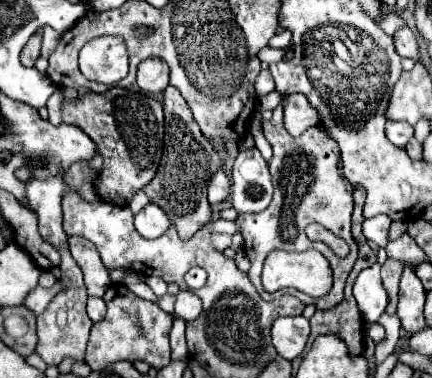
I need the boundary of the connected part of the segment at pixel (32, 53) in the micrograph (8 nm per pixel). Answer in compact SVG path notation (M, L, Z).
M35 33L21 51L21 63L25 67L33 67L33 63L39 57L39 51L41 51L41 33Z

